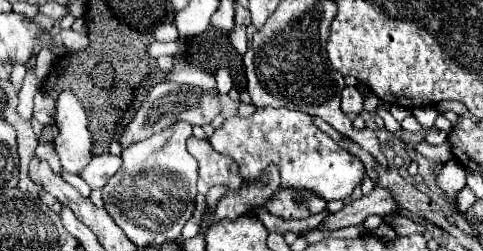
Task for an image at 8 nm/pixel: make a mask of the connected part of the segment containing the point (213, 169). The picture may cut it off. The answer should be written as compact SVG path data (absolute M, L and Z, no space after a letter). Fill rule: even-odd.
M188 139L188 153L200 165L200 179L198 179L198 193L208 195L214 185L224 185L230 191L238 189L244 179L240 179L240 171L236 171L236 163L232 159L220 155L212 149L208 139Z

